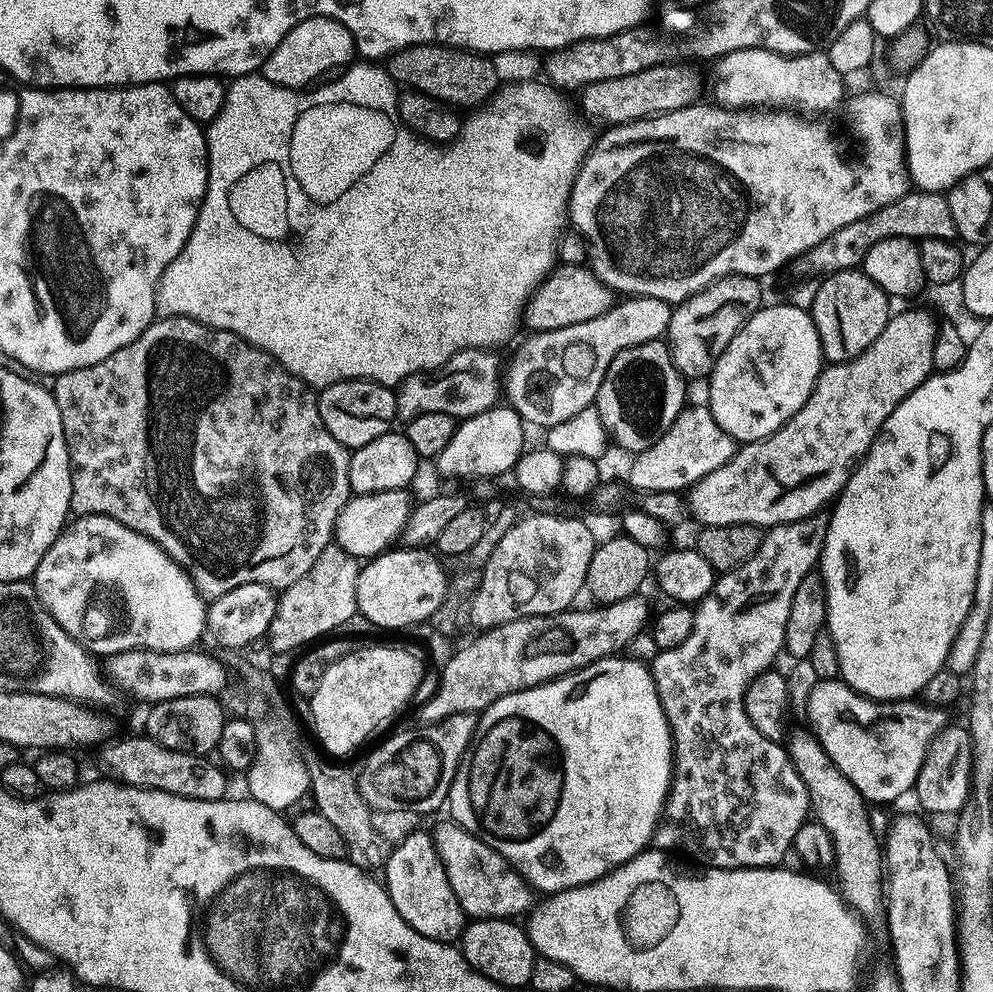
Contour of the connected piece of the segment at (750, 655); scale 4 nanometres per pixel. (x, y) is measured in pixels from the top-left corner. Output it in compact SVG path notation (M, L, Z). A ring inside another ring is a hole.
M819 510L811 516L803 517L801 520L794 520L789 524L775 524L764 533L762 546L746 562L740 566L722 572L717 575L716 583L708 591L707 596L695 605L694 626L690 630L690 636L681 645L673 649L657 651L656 657L650 663L652 681L656 687L656 693L660 704L664 708L664 716L668 719L668 731L672 734L672 782L668 786L668 796L664 801L664 807L660 814L660 820L656 823L656 829L652 833L651 843L660 850L673 850L677 848L696 860L701 860L701 865L710 868L770 868L781 863L784 855L793 851L798 830L809 819L810 805L808 802L808 791L798 774L798 770L788 757L788 749L783 743L766 738L746 718L744 709L744 691L746 686L758 674L769 671L776 660L776 655L781 655L784 646L784 635L786 634L786 618L790 614L790 602L794 599L794 590L798 590L798 582L806 578L806 574L817 567L820 552L824 549L824 539L828 529L829 513Z

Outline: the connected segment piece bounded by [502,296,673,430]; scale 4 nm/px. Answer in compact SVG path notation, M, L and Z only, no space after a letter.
M637 296L624 298L608 308L606 314L598 318L590 318L590 322L578 322L574 326L562 326L558 330L532 332L516 348L508 369L502 372L502 392L508 395L507 403L513 408L520 419L529 425L537 424L541 430L547 430L574 418L582 410L593 407L596 395L602 386L602 378L606 378L606 370L614 357L623 348L638 346L642 342L661 339L667 333L672 317L673 305L662 298Z

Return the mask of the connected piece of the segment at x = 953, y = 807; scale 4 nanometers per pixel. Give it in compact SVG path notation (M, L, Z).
M963 723L951 724L941 728L928 743L926 758L918 770L914 797L925 808L925 813L959 813L972 789L972 739Z

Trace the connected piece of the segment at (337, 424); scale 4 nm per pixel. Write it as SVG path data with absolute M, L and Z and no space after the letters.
M343 380L321 388L316 405L322 426L326 426L332 437L349 450L366 446L366 442L374 442L374 438L382 438L382 434L393 431L395 424L392 423L398 420L395 391L373 380Z

